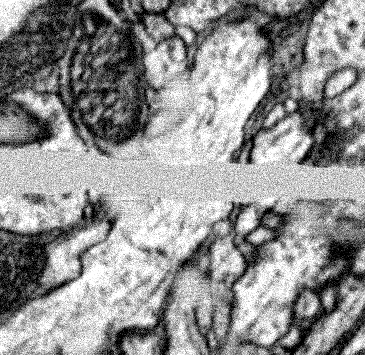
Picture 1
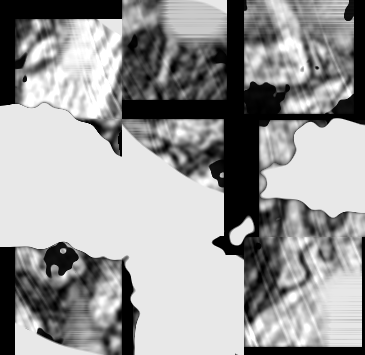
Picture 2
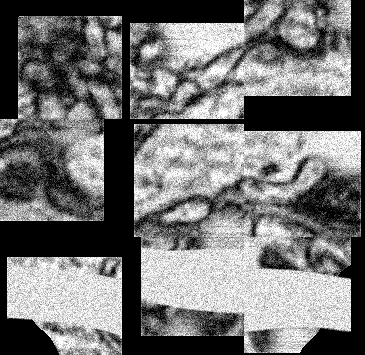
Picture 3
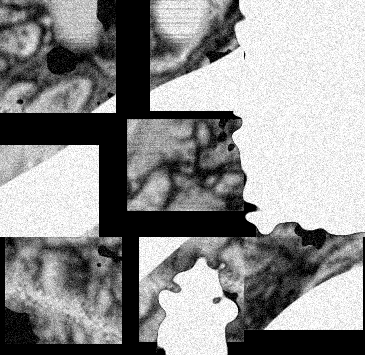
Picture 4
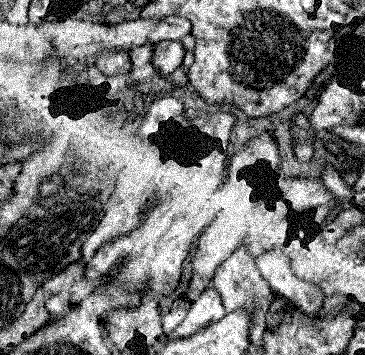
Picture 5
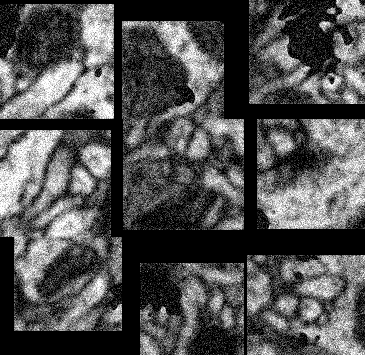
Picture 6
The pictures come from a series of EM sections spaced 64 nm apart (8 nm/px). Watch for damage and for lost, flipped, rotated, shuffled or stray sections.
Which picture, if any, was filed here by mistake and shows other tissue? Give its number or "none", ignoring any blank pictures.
none

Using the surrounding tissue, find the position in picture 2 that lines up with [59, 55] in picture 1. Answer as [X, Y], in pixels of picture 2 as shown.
[153, 73]

